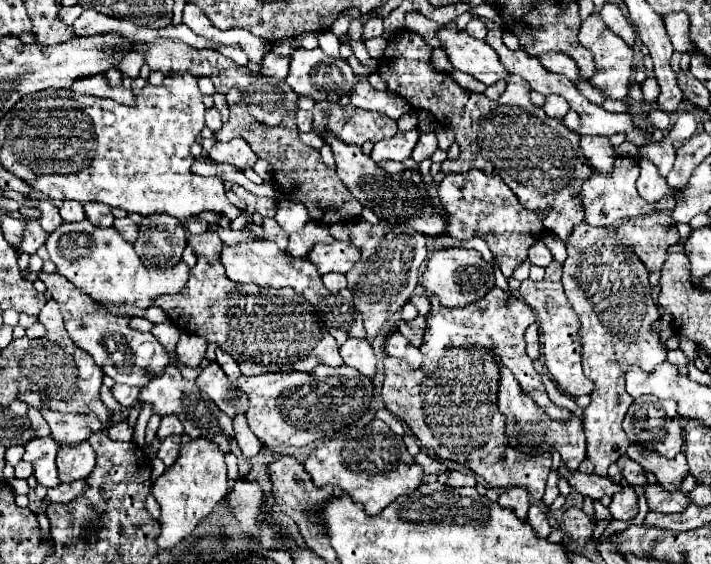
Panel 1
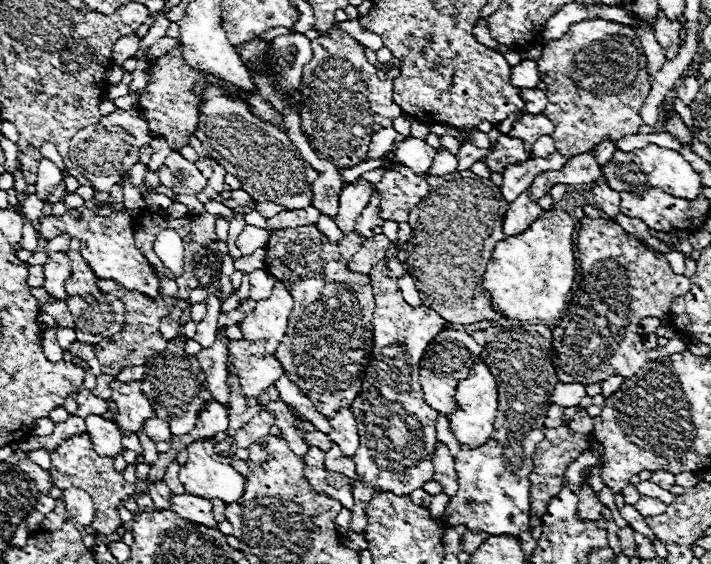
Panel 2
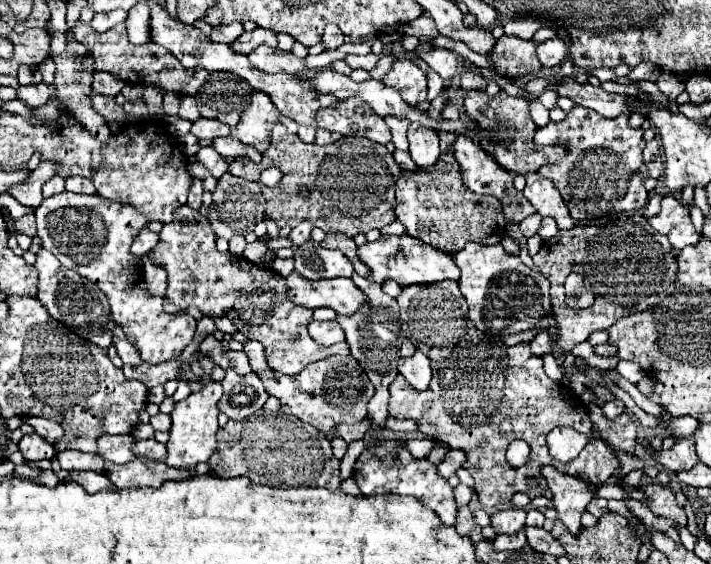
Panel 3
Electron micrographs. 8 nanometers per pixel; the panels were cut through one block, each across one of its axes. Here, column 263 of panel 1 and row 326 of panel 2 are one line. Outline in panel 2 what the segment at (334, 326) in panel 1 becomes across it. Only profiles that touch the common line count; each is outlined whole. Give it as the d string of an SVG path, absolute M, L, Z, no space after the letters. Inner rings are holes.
M276 282L272 296L268 300L258 302L256 310L242 320L240 328L242 328L244 340L266 342L264 356L270 356L272 352L276 352L278 344L284 338L292 304L294 300L290 298L290 292L286 290L286 286Z

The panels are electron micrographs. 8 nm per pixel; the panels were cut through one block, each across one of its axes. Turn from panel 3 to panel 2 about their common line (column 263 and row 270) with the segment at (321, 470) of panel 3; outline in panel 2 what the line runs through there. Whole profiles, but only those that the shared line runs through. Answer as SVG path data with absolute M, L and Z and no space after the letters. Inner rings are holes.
M452 172L452 174L444 174L444 176L430 176L428 174L426 182L430 184L430 192L428 192L426 198L420 200L420 204L416 206L416 210L410 212L410 220L408 220L408 224L412 226L412 238L410 238L410 244L408 244L408 262L414 268L410 274L416 278L416 288L428 298L428 300L424 300L424 304L428 308L432 308L434 312L438 312L438 316L442 316L450 324L474 324L474 322L480 322L480 320L496 320L498 322L502 316L496 314L492 310L492 306L490 306L490 294L482 288L482 274L484 274L484 268L486 268L486 264L488 264L488 260L490 260L490 256L494 252L494 246L500 240L506 238L504 232L502 232L502 220L504 220L504 214L508 210L508 202L504 200L500 188L490 178L482 180L480 176L472 176L470 172Z

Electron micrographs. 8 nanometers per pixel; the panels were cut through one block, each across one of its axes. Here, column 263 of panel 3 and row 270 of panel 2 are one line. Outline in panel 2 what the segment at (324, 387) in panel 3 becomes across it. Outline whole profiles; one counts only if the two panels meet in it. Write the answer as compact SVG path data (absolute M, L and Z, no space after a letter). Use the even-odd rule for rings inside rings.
M384 260L370 270L370 280L376 300L374 356L362 380L362 396L354 400L354 408L350 410L358 420L360 430L360 448L352 458L360 476L360 480L352 480L354 508L350 530L356 534L362 534L366 528L366 506L376 490L404 496L422 488L422 484L434 476L432 456L438 442L438 412L422 400L418 370L424 348L446 326L446 320L442 320L434 310L426 306L412 308L404 302L398 284L384 274Z

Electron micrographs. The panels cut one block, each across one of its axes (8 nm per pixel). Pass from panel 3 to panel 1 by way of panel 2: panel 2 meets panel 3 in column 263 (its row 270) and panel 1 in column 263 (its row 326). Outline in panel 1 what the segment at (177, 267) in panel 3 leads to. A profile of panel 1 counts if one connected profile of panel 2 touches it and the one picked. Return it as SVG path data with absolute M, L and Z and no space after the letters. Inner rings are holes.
M216 232L190 236L190 246L198 252L198 262L190 270L190 278L186 286L178 294L160 296L154 302L154 306L162 308L178 330L186 334L202 336L208 342L216 342L220 350L228 352L238 362L244 376L256 376L264 372L290 372L290 370L310 372L318 364L328 364L328 366L344 364L344 360L340 358L340 346L328 334L328 330L324 330L312 304L304 296L296 294L292 288L260 288L256 284L230 282L222 272L222 264L220 264L222 240L218 238Z

